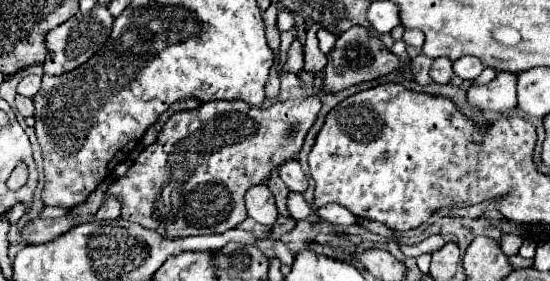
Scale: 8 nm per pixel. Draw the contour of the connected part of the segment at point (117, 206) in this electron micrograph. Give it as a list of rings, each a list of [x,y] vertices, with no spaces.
[[[106,199],[104,205],[100,207],[96,219],[102,221],[102,219],[116,219],[120,217],[120,211],[122,211],[122,203],[118,203],[118,199]]]

